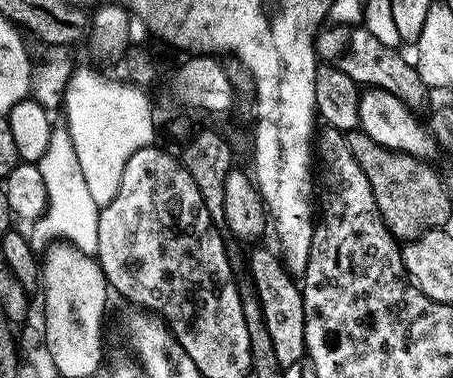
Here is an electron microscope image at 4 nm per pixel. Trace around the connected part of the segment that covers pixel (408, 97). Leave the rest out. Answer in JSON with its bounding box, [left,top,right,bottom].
[316,25,430,109]

